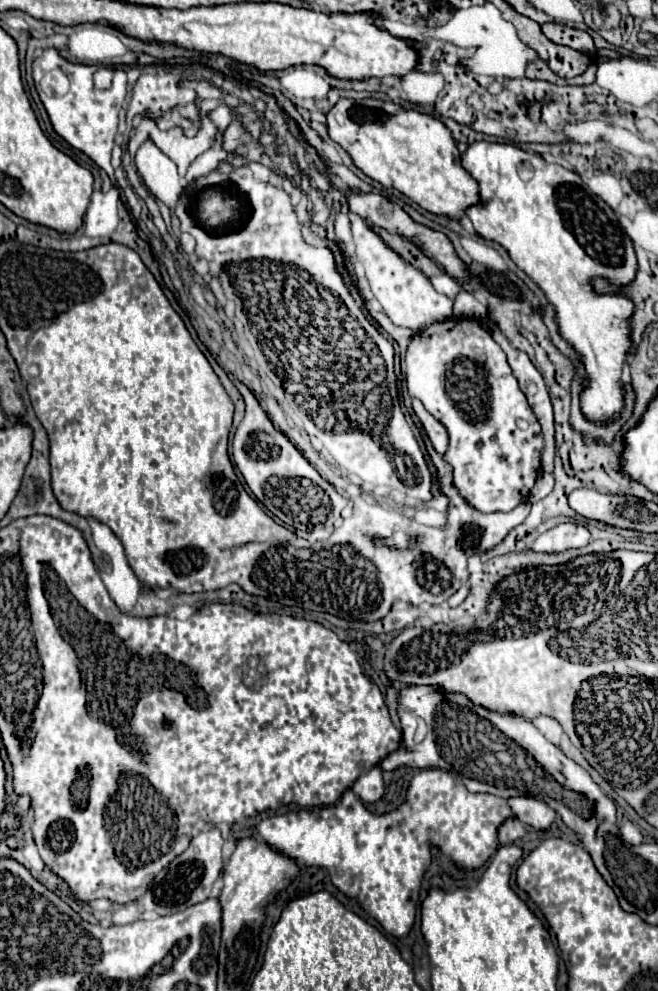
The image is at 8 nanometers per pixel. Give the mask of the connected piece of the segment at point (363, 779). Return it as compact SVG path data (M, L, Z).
M376 766L362 774L354 786L354 794L358 794L364 802L378 802L384 796L384 780L382 780L382 768Z

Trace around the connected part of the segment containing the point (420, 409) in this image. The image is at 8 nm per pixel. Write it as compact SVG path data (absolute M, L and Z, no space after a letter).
M412 398L412 408L414 408L416 416L420 418L420 422L422 422L422 426L424 426L424 430L426 430L430 442L432 442L432 446L436 448L436 452L438 452L440 456L444 456L444 452L448 450L448 430L444 428L444 424L440 424L440 422L424 408L424 404L422 404L418 398Z

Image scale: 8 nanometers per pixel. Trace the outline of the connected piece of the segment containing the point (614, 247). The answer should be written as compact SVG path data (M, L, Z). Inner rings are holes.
M474 142L468 144L466 152L460 154L462 168L478 182L480 200L478 204L466 208L466 216L470 218L474 230L492 242L500 242L516 266L524 270L548 296L548 300L556 308L556 320L560 324L560 334L584 356L588 386L582 392L582 412L590 420L614 420L622 408L624 392L622 392L622 368L626 364L626 350L630 348L630 316L634 304L622 294L606 294L598 296L592 292L590 280L596 276L604 276L614 284L626 284L636 274L636 256L632 242L624 228L620 226L614 210L600 200L582 178L566 170L558 164L550 164L534 152L524 152L514 144L500 142Z

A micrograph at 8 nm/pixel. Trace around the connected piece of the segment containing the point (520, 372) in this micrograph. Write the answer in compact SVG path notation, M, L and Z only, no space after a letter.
M498 328L492 330L492 338L506 352L512 374L518 380L520 390L524 392L532 412L536 414L538 422L542 424L542 436L544 436L542 470L552 472L554 470L554 414L552 414L552 404L550 404L550 396L548 396L546 384L542 380L542 374L534 368L534 364L530 362L530 358L524 352L516 350L508 344L508 340L502 336L502 332Z

